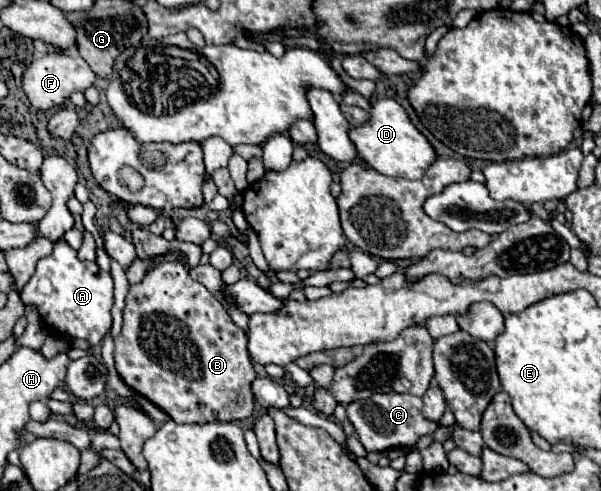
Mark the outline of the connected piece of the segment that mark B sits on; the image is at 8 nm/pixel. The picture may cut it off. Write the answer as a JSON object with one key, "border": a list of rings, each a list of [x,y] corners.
{"border":[[[158,263],[144,275],[140,283],[130,285],[126,293],[126,305],[122,309],[122,319],[122,331],[114,339],[116,371],[132,391],[160,407],[172,417],[172,421],[240,421],[252,415],[254,395],[250,391],[250,383],[256,379],[256,371],[246,349],[246,333],[232,323],[228,311],[204,285],[192,281],[188,269],[182,263]]]}

